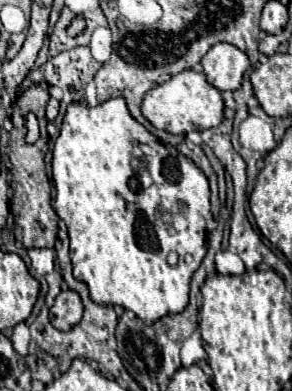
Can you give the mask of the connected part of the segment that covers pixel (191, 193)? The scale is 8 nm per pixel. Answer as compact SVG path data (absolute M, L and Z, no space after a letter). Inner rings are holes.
M111 98L111 100L107 100L103 104L97 104L97 106L81 106L81 104L75 102L75 104L71 104L67 108L67 114L65 114L63 126L61 126L61 134L59 134L57 142L55 142L55 150L53 150L53 180L55 180L55 202L53 202L53 208L55 208L57 216L67 224L69 238L71 238L73 276L87 284L91 300L95 304L123 306L125 310L135 312L149 326L155 324L157 320L161 320L163 316L179 314L179 312L183 312L187 308L187 304L189 304L189 280L191 280L193 272L199 268L199 264L201 264L201 260L205 258L207 252L206 222L208 216L211 216L209 182L207 182L205 174L191 160L187 160L183 154L179 154L173 146L161 144L137 120L133 120L123 98ZM143 146L149 146L153 152L147 156L141 150ZM171 252L177 252L177 256L179 256L175 266L169 266L169 262L167 262Z

